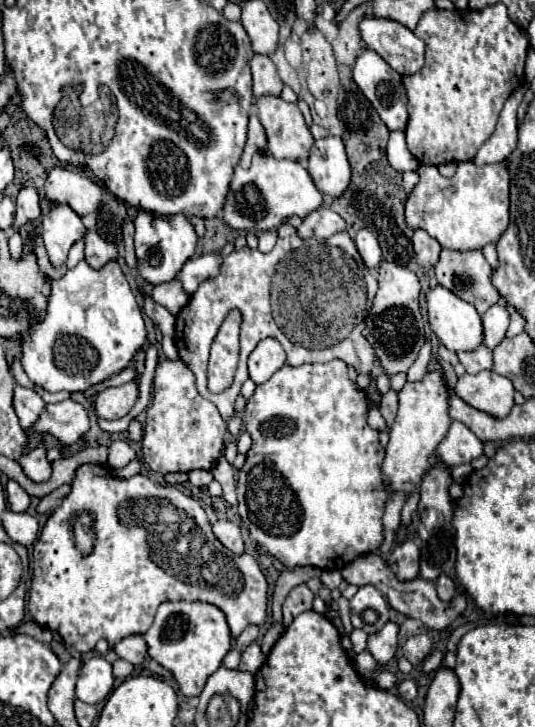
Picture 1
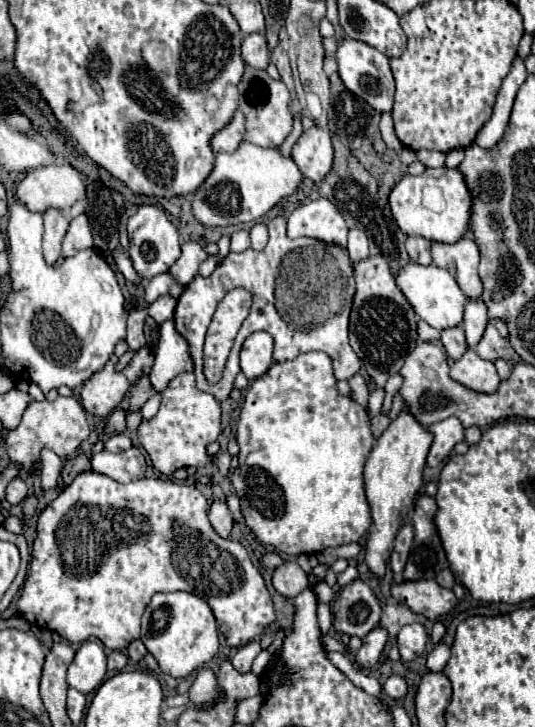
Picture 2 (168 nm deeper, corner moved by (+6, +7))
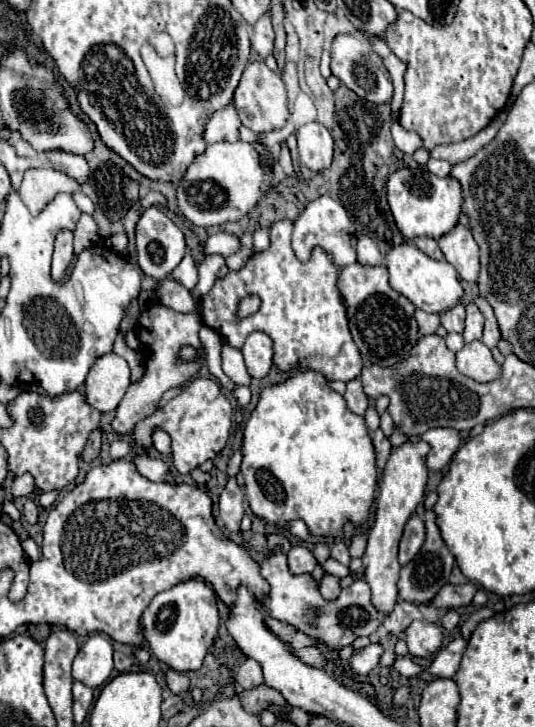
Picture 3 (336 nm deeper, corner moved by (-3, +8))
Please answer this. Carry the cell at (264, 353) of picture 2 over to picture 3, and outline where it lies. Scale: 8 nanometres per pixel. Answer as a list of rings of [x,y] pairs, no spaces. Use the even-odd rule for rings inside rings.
[[[265,332],[249,334],[241,352],[253,378],[265,378],[269,374],[273,366],[273,340]]]

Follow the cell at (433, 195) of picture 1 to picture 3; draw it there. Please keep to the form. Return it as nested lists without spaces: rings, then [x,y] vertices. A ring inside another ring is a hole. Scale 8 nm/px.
[[[401,168],[393,172],[387,180],[387,200],[397,228],[407,240],[413,240],[419,236],[429,236],[439,240],[459,224],[459,216],[463,212],[461,184],[453,176],[439,178],[427,172],[427,168],[417,168],[417,170]]]

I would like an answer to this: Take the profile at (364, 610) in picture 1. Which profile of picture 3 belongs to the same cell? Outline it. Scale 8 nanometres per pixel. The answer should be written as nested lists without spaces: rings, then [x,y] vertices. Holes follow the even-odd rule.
[[[279,548],[273,554],[269,554],[269,558],[261,562],[259,566],[261,566],[263,578],[271,586],[271,592],[263,602],[263,608],[269,612],[269,616],[293,624],[297,630],[305,632],[309,638],[325,642],[329,648],[345,648],[355,638],[371,636],[373,632],[377,632],[381,624],[381,612],[373,606],[371,590],[365,580],[357,578],[349,588],[341,590],[337,600],[329,602],[315,588],[311,574],[301,574],[301,576],[289,574],[287,556]]]

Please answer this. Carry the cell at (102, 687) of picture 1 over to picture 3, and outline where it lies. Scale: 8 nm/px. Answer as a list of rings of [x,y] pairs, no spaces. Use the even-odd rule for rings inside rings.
[[[93,634],[81,646],[73,660],[73,678],[89,688],[97,688],[109,680],[113,672],[113,646],[101,636]]]

